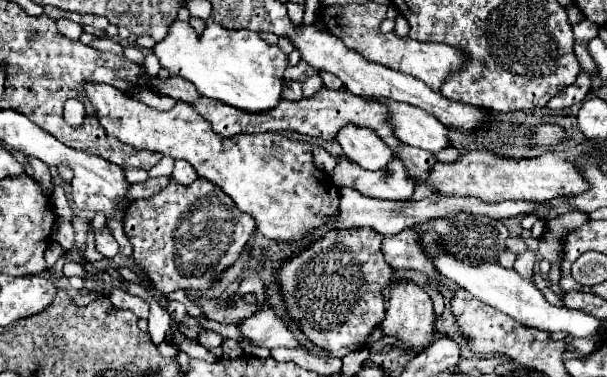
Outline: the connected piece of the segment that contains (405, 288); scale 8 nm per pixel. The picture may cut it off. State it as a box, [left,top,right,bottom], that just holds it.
[380,281,436,353]

